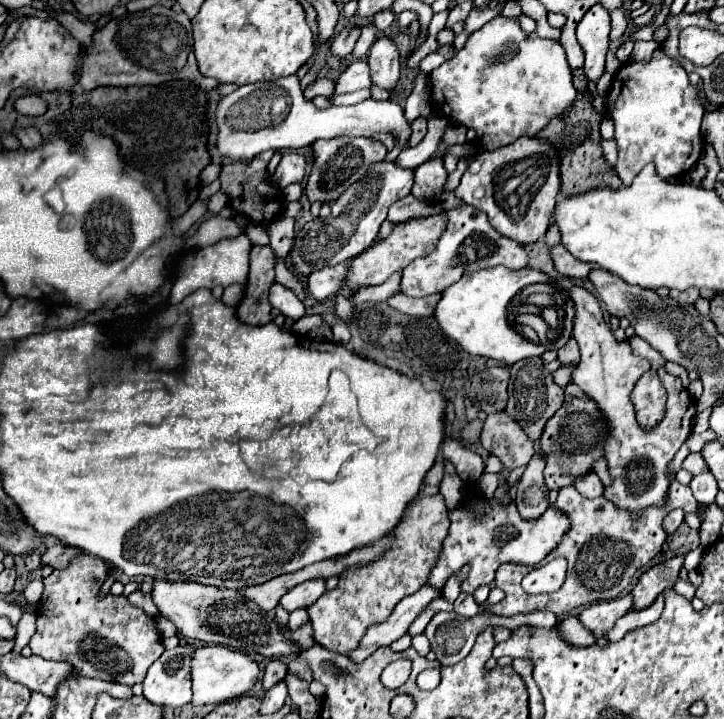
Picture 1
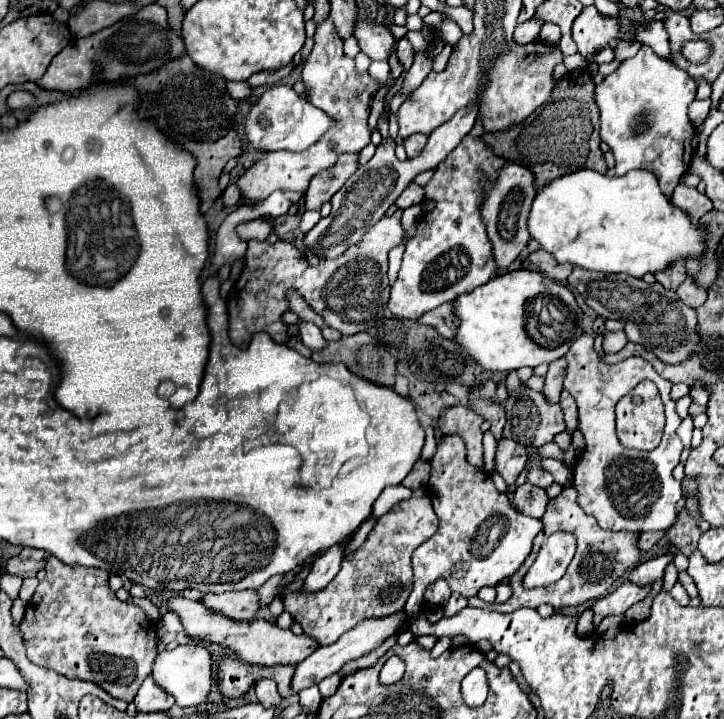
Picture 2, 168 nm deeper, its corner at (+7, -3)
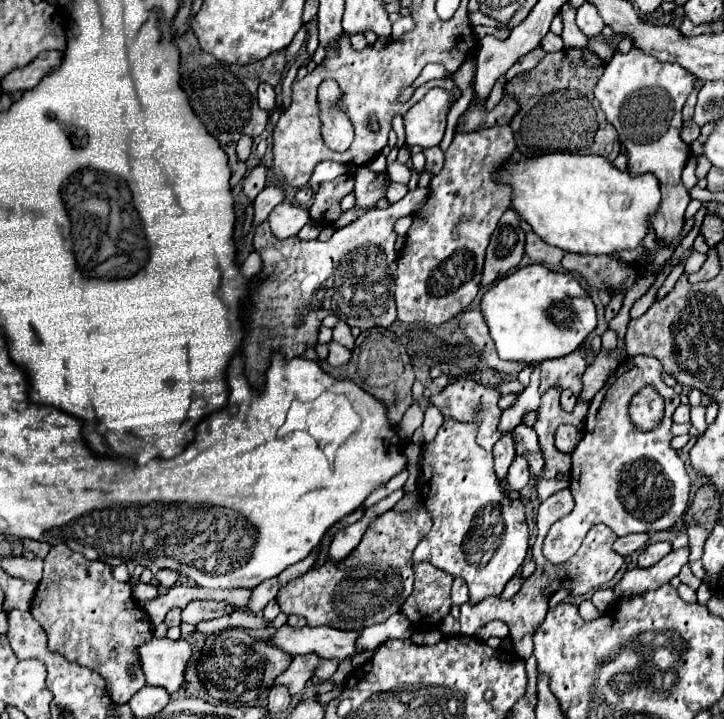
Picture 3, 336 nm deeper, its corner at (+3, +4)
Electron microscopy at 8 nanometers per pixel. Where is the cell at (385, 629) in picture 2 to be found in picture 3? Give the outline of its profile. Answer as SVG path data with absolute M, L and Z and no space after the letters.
M293 656L291 666L281 676L277 676L275 682L287 686L291 694L299 694L303 692L305 684L313 676L319 662L321 662L321 656Z

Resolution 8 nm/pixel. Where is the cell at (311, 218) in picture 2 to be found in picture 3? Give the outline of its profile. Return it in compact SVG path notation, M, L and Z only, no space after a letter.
M279 204L271 210L267 218L271 232L281 240L295 236L309 220L311 220L309 210L299 204Z

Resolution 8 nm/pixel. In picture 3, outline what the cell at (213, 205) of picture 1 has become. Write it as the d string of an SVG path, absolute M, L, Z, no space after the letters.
M257 166L255 170L251 170L245 178L243 178L243 192L247 198L255 198L265 186L265 168Z

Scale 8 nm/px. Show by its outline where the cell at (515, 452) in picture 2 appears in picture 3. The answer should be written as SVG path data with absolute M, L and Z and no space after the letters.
M515 456L513 464L509 466L507 480L509 480L511 488L517 490L517 492L527 486L527 482L529 482L529 464L527 464L527 460L523 456Z

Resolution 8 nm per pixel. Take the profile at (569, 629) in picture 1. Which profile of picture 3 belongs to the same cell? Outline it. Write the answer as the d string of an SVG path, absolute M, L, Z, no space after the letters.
M597 590L593 596L591 596L591 602L595 604L597 610L607 610L613 602L613 590Z

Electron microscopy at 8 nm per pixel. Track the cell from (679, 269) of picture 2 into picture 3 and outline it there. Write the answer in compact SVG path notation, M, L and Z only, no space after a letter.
M631 48L627 54L615 52L595 86L595 98L599 100L605 118L615 126L619 140L627 150L627 170L631 174L653 172L659 178L663 202L653 218L653 230L669 248L673 248L683 232L683 214L691 202L689 192L681 184L681 172L689 158L689 146L681 140L681 108L695 90L695 82L697 76L685 72L679 64L659 62L643 50Z

